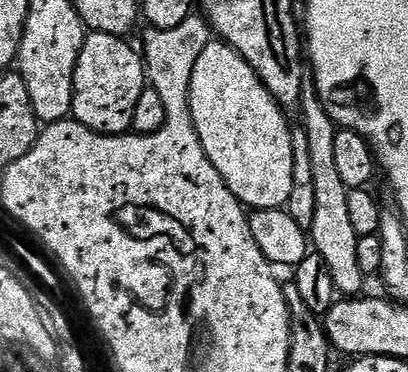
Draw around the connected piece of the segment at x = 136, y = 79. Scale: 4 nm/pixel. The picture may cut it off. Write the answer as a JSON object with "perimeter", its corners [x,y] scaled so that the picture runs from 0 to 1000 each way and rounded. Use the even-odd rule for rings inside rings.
{"perimeter":[[[218,86],[191,148],[176,237],[174,312],[235,358],[304,363],[321,349],[338,255],[358,237],[355,167],[346,145],[314,124],[301,99]]]}

